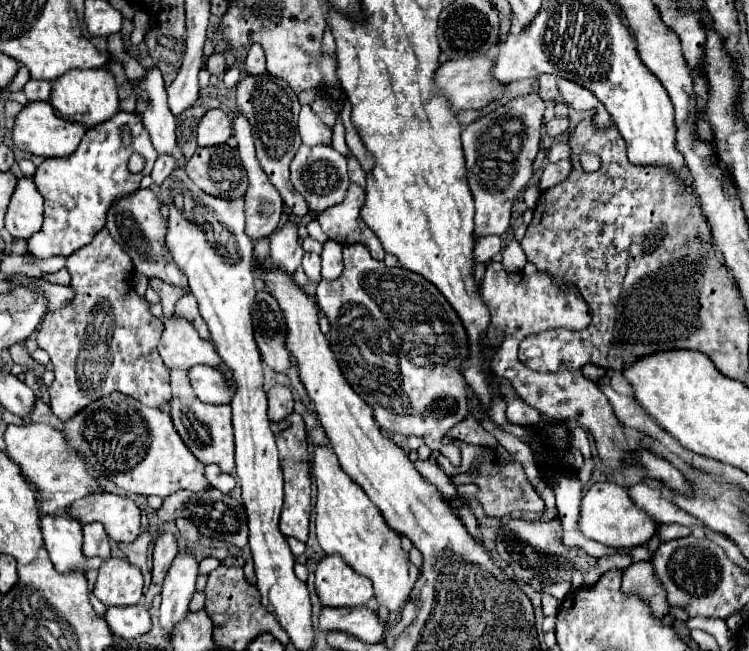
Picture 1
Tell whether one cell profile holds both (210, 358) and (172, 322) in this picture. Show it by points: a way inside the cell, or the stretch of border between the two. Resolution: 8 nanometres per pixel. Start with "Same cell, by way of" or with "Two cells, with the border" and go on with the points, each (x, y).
Same cell, by way of (193, 337)

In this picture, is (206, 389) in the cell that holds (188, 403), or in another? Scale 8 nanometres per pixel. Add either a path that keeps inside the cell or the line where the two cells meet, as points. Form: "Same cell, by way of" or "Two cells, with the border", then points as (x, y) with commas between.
Two cells, with the border (188, 370), (189, 378), (191, 381), (191, 387), (194, 389), (196, 396), (203, 403), (215, 405), (230, 404)

